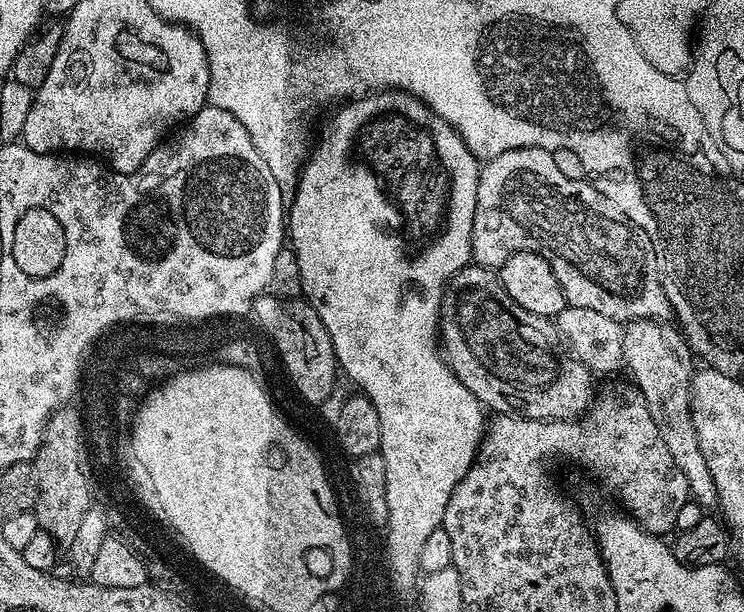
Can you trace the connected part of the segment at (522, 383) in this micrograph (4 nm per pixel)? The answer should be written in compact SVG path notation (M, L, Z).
M469 266L458 270L449 280L447 288L444 289L444 297L440 303L440 322L438 325L438 336L442 341L442 352L448 364L452 367L452 372L478 398L485 409L496 414L511 414L514 416L524 416L527 420L575 420L584 415L588 410L588 405L594 399L594 388L592 392L592 380L594 373L585 366L584 361L576 359L575 356L566 351L566 345L560 338L560 331L556 329L555 323L549 317L530 314L530 310L522 310L510 294L500 285L500 277L495 271L479 266Z

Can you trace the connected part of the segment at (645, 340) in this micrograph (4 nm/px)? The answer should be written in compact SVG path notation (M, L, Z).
M658 320L631 321L624 328L622 338L624 362L627 371L632 371L631 383L640 389L646 398L646 406L650 406L650 416L662 434L662 442L666 442L666 450L670 450L674 464L682 470L682 474L686 474L691 499L698 501L704 509L712 510L717 507L716 487L706 467L706 458L702 458L690 410L694 353L688 347L683 331L674 326L671 328L670 325Z

